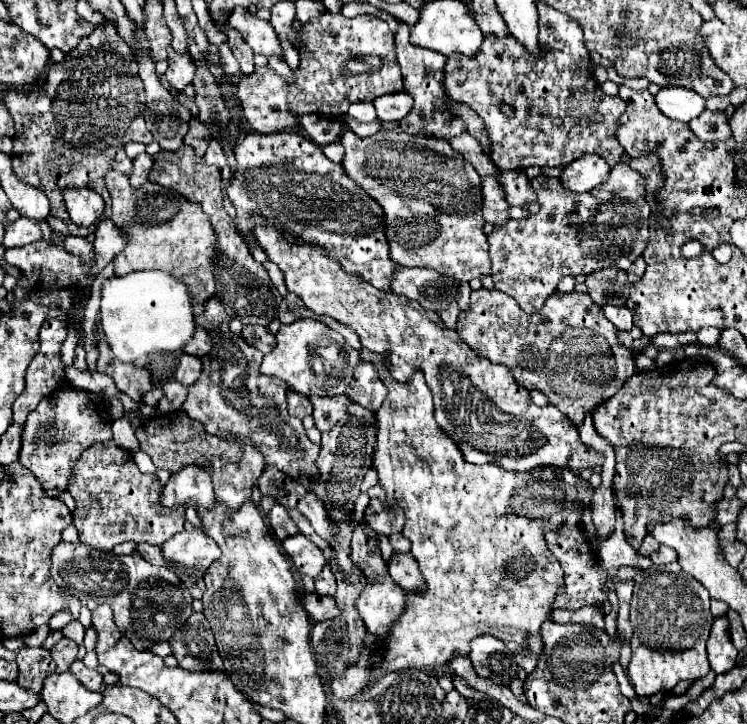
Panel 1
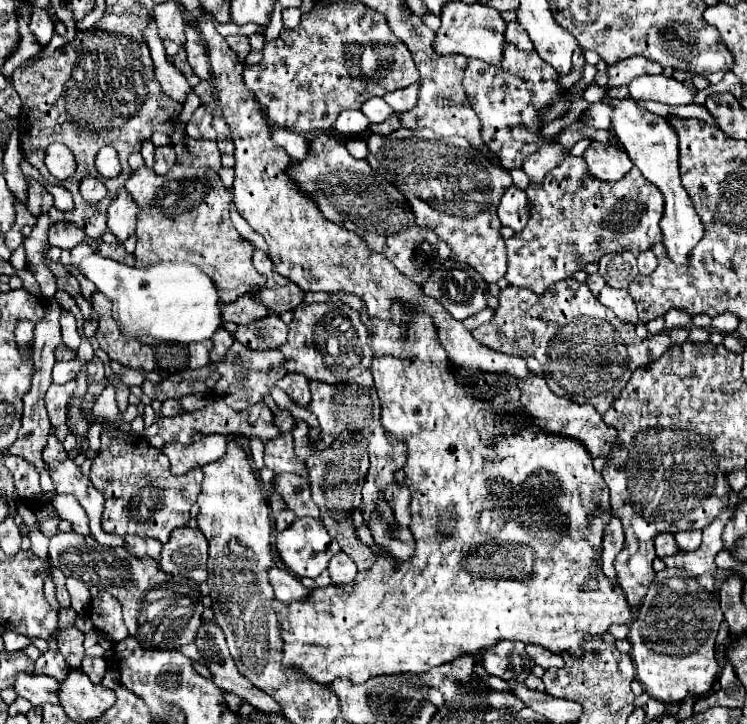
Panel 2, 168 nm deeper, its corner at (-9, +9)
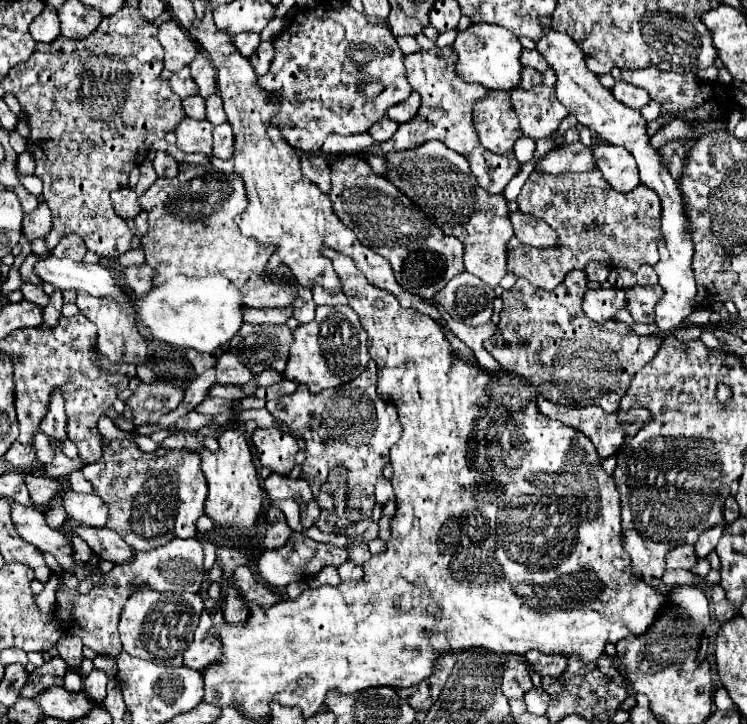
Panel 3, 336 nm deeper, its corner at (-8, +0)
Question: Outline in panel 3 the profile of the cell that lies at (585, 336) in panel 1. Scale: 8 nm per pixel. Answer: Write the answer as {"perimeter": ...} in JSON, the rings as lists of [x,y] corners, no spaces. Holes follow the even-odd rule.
{"perimeter":[[[570,272],[564,284],[560,284],[553,291],[534,288],[527,280],[519,278],[514,288],[504,290],[502,294],[504,308],[500,312],[496,336],[488,338],[484,342],[484,348],[502,364],[504,370],[524,376],[552,402],[570,406],[570,400],[574,400],[574,406],[600,406],[604,412],[616,412],[620,398],[626,394],[630,386],[632,376],[638,372],[638,368],[646,366],[658,354],[658,348],[662,346],[664,338],[660,334],[636,336],[632,328],[626,326],[624,322],[594,324],[582,312],[584,292],[588,290],[586,284],[588,278],[584,272]]]}

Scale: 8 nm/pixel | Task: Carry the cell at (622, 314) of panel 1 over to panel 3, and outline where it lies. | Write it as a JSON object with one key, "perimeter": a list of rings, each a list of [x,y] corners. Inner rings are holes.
{"perimeter":[[[598,288],[584,294],[582,308],[594,322],[614,320],[620,310],[626,308],[626,294],[618,288]]]}

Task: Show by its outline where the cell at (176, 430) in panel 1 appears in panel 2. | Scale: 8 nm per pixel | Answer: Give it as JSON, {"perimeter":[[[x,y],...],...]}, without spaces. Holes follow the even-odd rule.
{"perimeter":[[[215,399],[211,401],[207,407],[193,411],[193,413],[183,413],[177,417],[163,417],[159,421],[159,435],[163,437],[163,441],[179,441],[179,443],[193,443],[199,439],[199,433],[217,433],[217,431],[239,431],[245,433],[247,439],[249,437],[259,437],[263,443],[267,443],[269,439],[279,437],[279,429],[273,423],[273,413],[269,411],[269,407],[265,403],[257,403],[245,411],[235,411],[229,405],[223,403],[223,399]]]}

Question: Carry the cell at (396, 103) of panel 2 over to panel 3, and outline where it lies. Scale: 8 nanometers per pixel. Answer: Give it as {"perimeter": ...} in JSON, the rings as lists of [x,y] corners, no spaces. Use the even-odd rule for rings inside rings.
{"perimeter":[[[412,92],[402,104],[392,106],[392,108],[388,110],[388,116],[390,116],[392,120],[396,120],[398,124],[402,124],[402,122],[412,120],[412,116],[418,112],[418,108],[420,108],[420,94],[418,94],[418,92]]]}

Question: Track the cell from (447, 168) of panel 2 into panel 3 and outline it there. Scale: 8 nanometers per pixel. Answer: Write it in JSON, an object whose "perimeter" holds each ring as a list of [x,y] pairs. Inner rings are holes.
{"perimeter":[[[428,140],[418,148],[390,152],[384,160],[388,164],[384,178],[408,196],[446,236],[458,238],[464,246],[464,268],[490,288],[496,288],[506,276],[506,244],[514,236],[504,194],[484,190],[472,174],[468,160],[438,140]]]}

